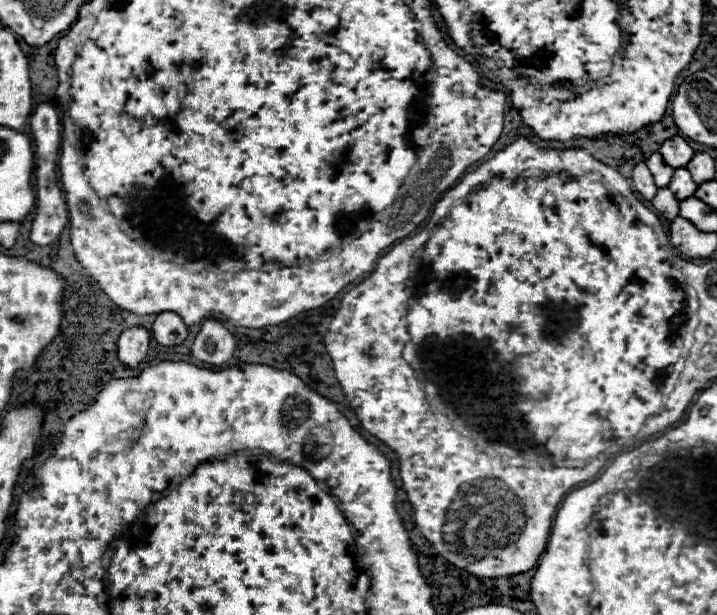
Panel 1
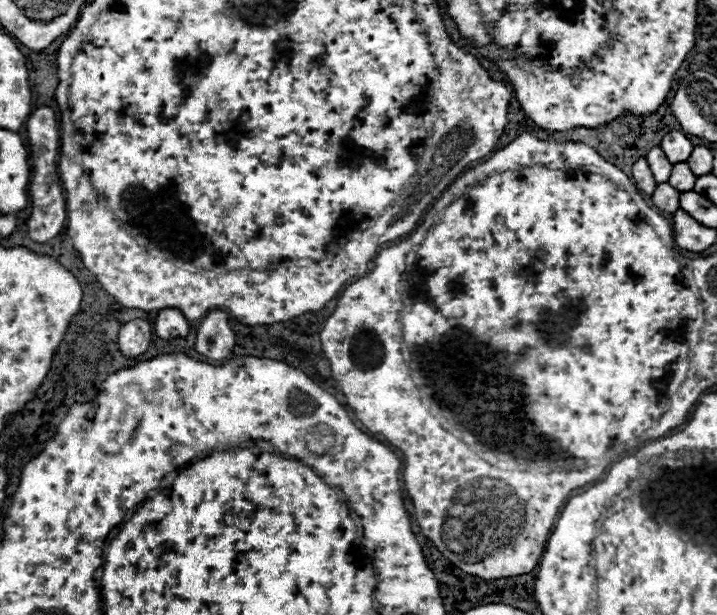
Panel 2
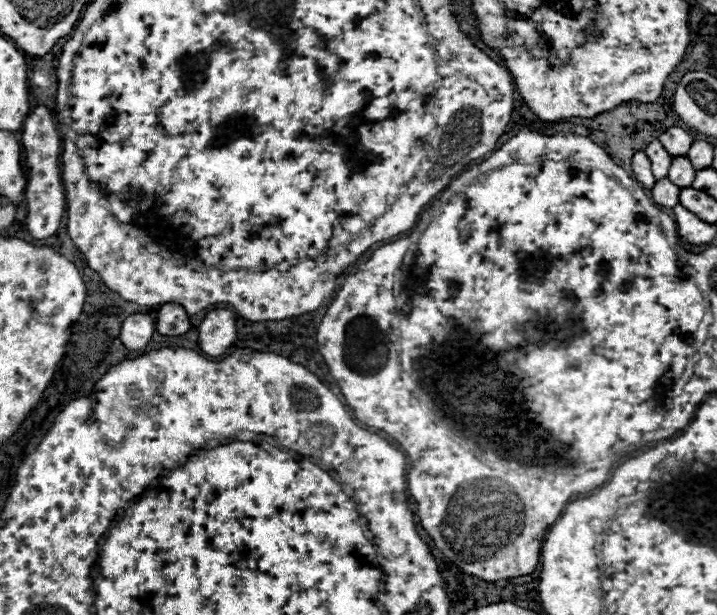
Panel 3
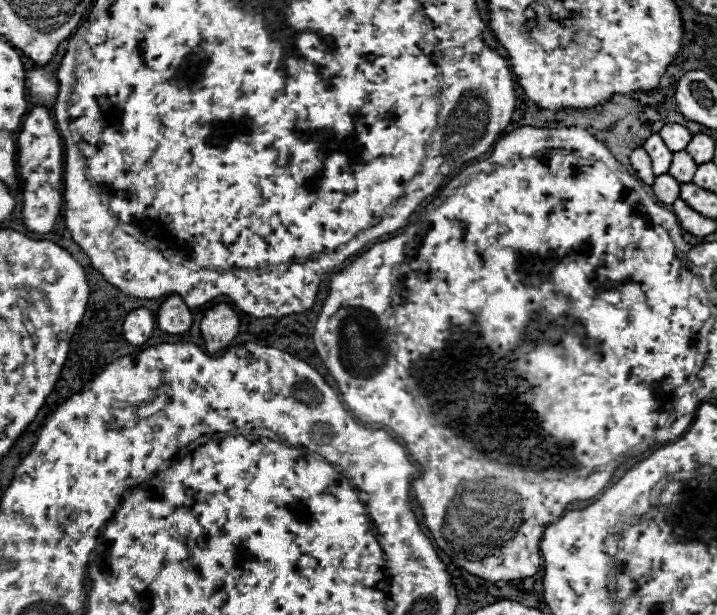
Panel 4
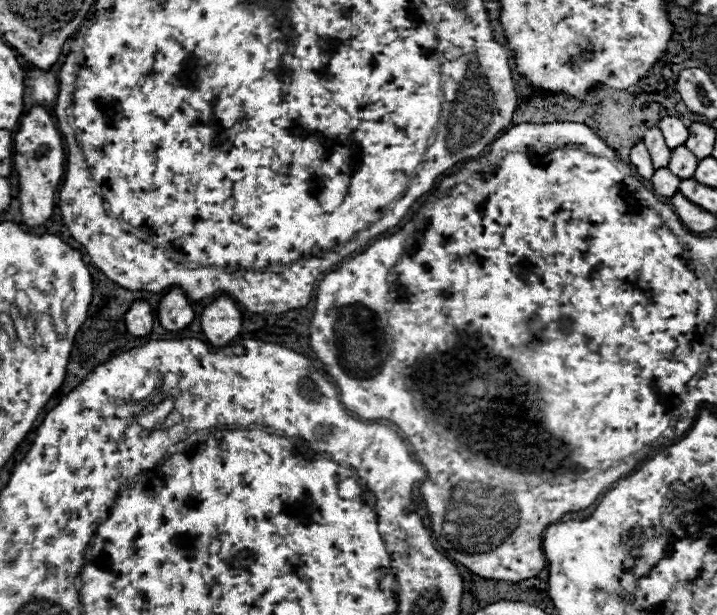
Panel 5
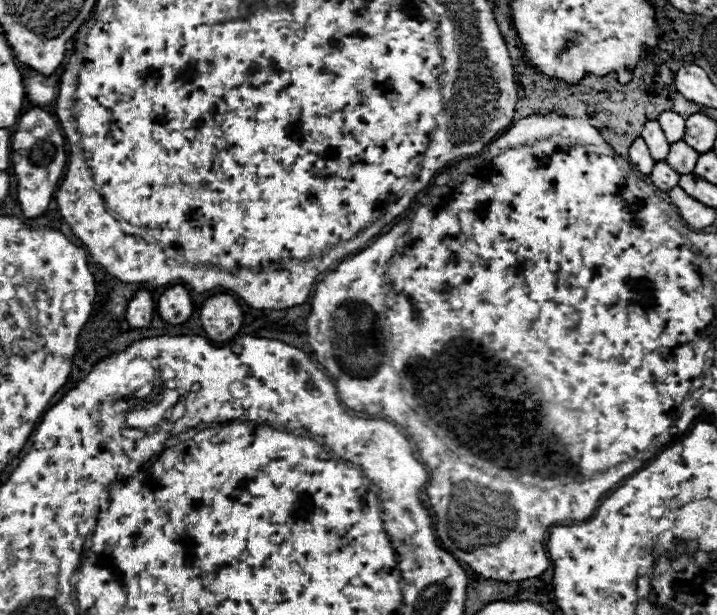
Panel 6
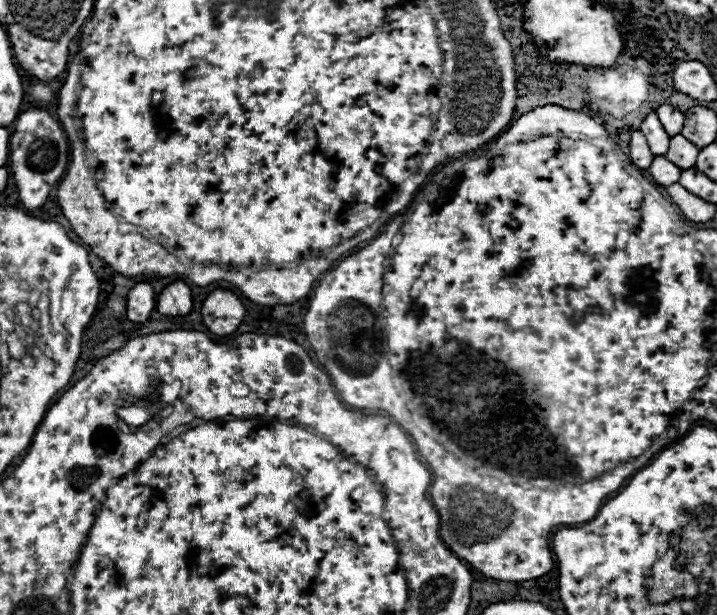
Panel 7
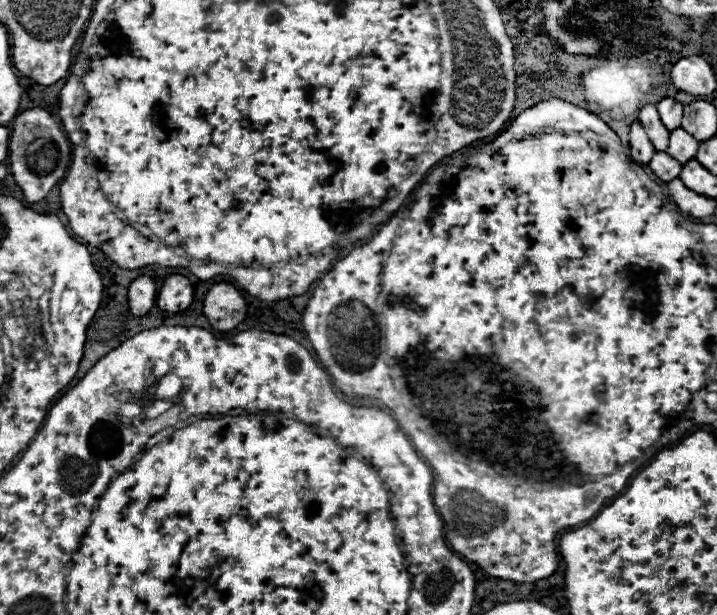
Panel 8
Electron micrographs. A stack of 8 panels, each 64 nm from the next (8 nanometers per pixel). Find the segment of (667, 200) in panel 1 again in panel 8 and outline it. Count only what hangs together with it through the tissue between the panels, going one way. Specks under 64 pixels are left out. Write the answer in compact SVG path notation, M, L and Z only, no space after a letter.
M656 152L648 166L664 182L670 182L672 178L678 178L680 170L682 170L682 164L678 160L674 160L668 152Z

